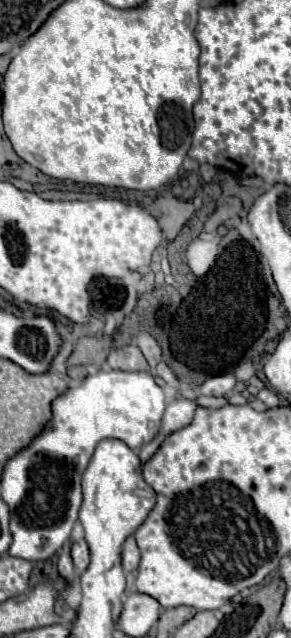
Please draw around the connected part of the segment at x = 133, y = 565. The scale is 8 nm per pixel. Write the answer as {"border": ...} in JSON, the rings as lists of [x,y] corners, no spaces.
{"border":[[[128,537],[122,549],[122,567],[124,571],[136,571],[140,565],[140,549],[134,541],[134,537]]]}

